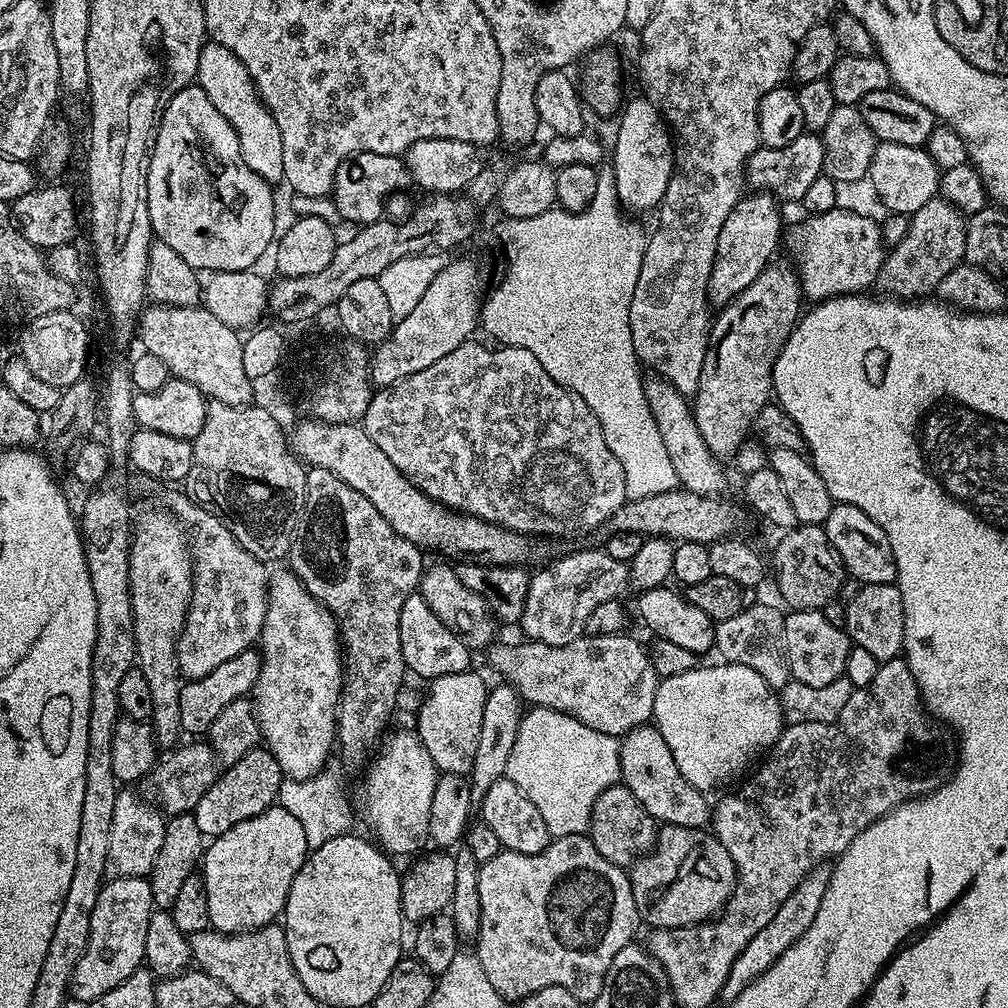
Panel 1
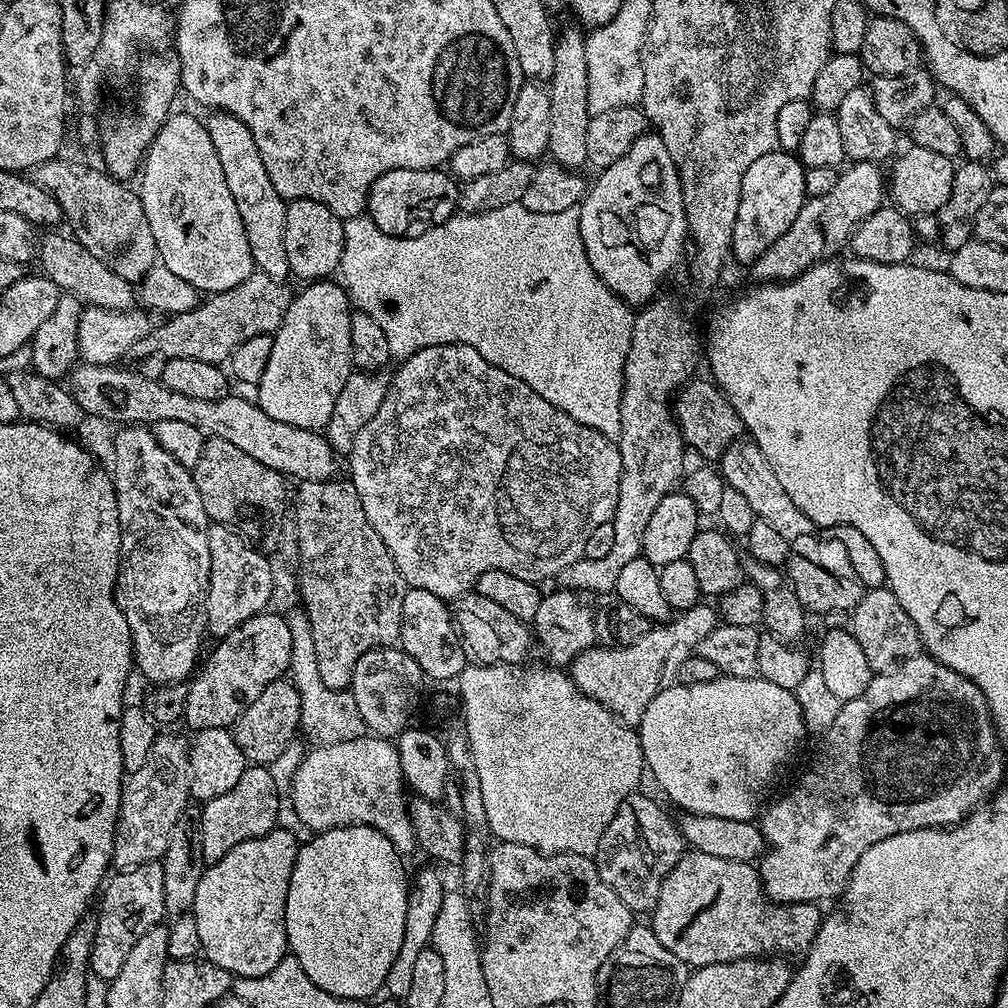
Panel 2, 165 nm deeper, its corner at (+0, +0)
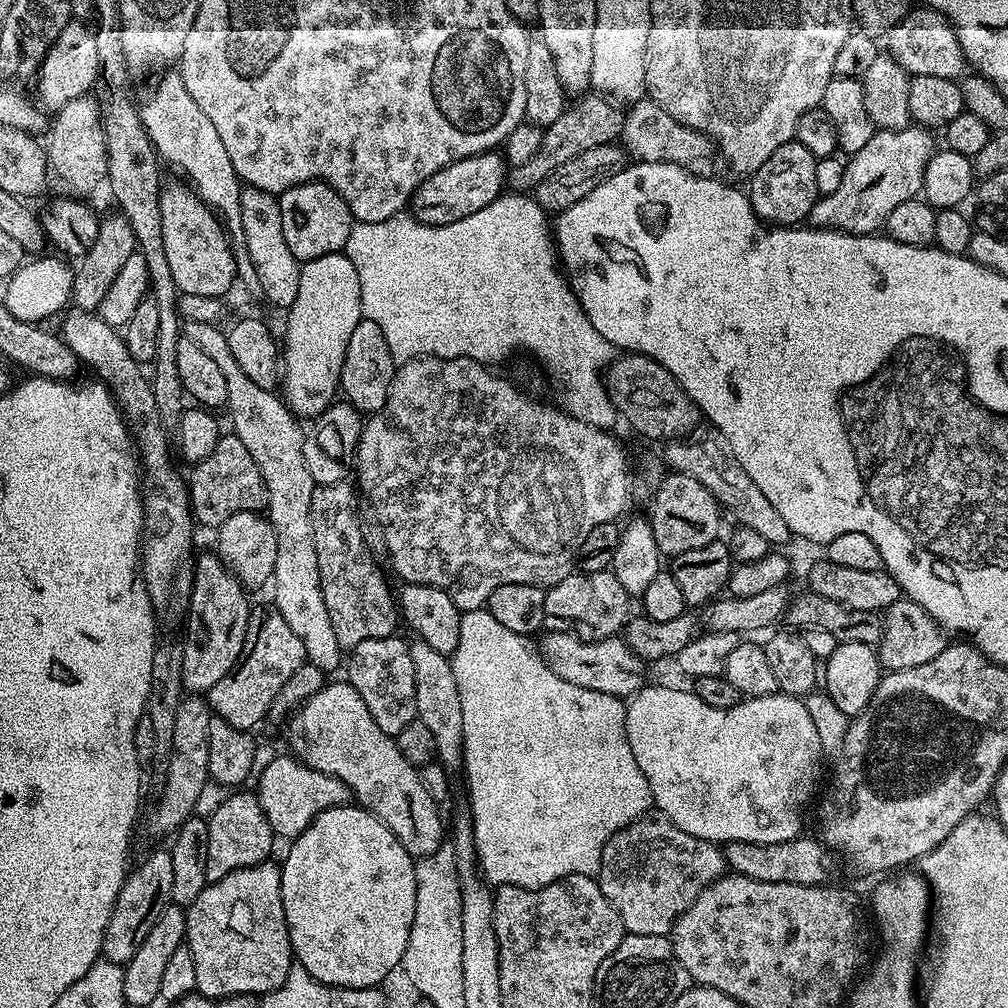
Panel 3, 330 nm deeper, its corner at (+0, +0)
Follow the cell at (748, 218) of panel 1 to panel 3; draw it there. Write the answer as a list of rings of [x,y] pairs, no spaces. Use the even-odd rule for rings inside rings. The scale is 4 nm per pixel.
[[[796,140],[786,142],[762,162],[757,172],[751,173],[752,185],[746,188],[748,201],[756,215],[769,226],[796,226],[807,221],[810,210],[815,206],[820,191],[815,178],[814,166],[818,157],[810,154],[806,146]]]

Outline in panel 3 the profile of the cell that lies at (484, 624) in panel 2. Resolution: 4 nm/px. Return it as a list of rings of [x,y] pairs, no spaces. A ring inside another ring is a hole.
[[[571,630],[549,631],[544,635],[539,637],[541,640],[540,644],[538,643],[538,651],[554,670],[554,674],[558,674],[558,678],[566,678],[566,682],[574,682],[574,686],[582,686],[586,690],[598,690],[602,694],[621,698],[631,698],[645,687],[645,661],[635,656],[623,638],[585,640]]]

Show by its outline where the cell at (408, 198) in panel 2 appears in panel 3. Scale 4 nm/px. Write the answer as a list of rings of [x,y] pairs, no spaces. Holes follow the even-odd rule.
[[[499,151],[467,156],[434,174],[412,195],[411,215],[423,224],[449,224],[490,206],[506,188],[506,161]]]

